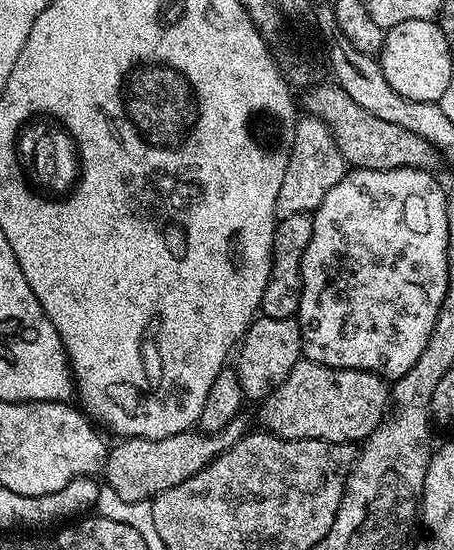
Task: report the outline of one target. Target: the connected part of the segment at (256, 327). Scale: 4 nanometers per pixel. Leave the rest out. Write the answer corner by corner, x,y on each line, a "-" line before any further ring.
255,317
246,329
246,335
236,347
236,358
237,354
238,383
247,399
261,400
276,392
276,388
280,388
280,384
288,380
292,368
303,357
302,333
298,327
297,317
288,319

